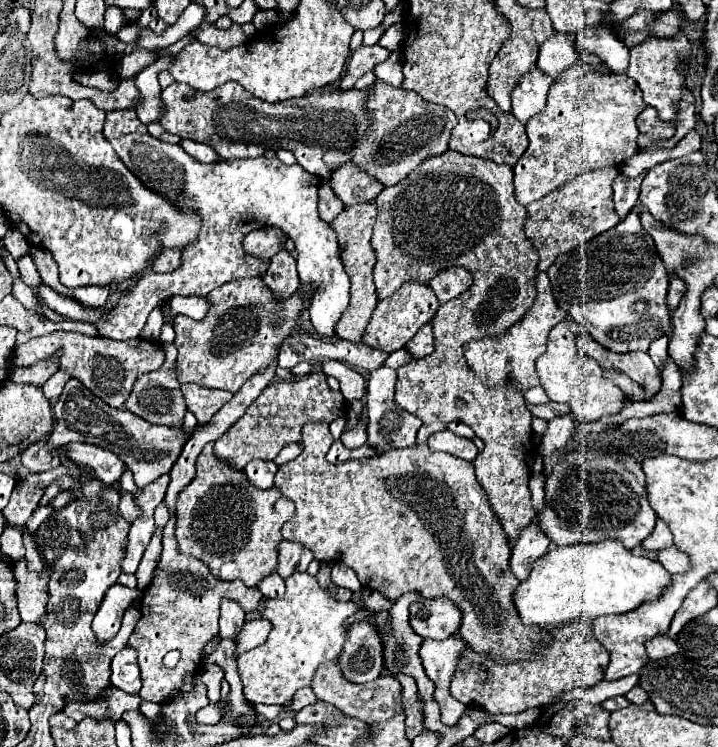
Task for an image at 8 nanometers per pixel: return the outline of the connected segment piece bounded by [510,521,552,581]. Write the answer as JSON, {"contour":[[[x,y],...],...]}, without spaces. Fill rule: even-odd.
{"contour":[[[538,521],[528,525],[520,533],[518,541],[512,547],[512,557],[510,557],[510,569],[518,581],[526,581],[526,577],[530,575],[530,565],[534,565],[538,557],[546,555],[550,545],[552,541],[546,537],[546,533],[542,533]]]}

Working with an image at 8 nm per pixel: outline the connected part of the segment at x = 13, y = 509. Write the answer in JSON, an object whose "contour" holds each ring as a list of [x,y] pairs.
{"contour":[[[60,465],[60,467],[56,467],[52,471],[46,471],[46,473],[26,475],[22,485],[14,489],[14,493],[10,497],[10,503],[2,509],[2,515],[4,515],[6,523],[10,527],[22,529],[26,525],[26,521],[30,519],[32,511],[38,507],[38,501],[42,499],[46,487],[62,475],[70,475],[68,465]]]}

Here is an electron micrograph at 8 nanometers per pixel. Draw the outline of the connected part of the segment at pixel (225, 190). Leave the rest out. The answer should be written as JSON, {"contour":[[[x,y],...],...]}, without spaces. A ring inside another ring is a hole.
{"contour":[[[142,97],[130,109],[106,113],[106,141],[114,147],[128,169],[148,187],[164,193],[174,203],[182,201],[182,205],[186,205],[186,199],[190,199],[190,207],[202,215],[204,227],[196,241],[182,249],[180,269],[166,275],[146,273],[138,277],[136,284],[128,289],[128,295],[116,303],[112,313],[104,321],[96,323],[100,337],[120,341],[140,337],[150,311],[162,301],[176,295],[206,297],[214,287],[220,287],[232,279],[266,273],[270,261],[260,261],[242,249],[244,235],[260,227],[280,227],[294,239],[300,281],[320,285],[318,293],[310,299],[310,319],[314,331],[320,337],[334,337],[334,325],[350,303],[350,277],[340,261],[334,229],[318,217],[318,187],[322,179],[306,173],[300,165],[284,165],[278,159],[270,161],[266,157],[216,161],[210,165],[194,161],[194,157],[190,157],[180,145],[164,143],[148,133],[146,125],[136,117],[136,109],[141,102]]]}

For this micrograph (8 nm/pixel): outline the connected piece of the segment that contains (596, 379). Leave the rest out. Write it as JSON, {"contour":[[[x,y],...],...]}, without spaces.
{"contour":[[[560,321],[548,335],[546,353],[542,353],[536,361],[536,371],[540,377],[540,385],[548,393],[550,401],[568,403],[572,413],[576,415],[578,423],[596,421],[604,415],[614,415],[624,407],[626,395],[620,391],[618,385],[604,379],[602,367],[590,357],[578,357],[576,349],[576,335],[570,329],[570,321]]]}

